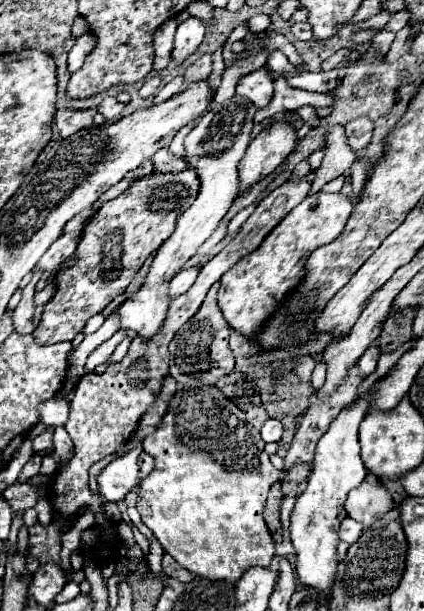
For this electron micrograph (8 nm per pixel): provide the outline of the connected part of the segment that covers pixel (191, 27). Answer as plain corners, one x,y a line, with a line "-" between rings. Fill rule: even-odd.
188,17
184,23
178,25
176,41
174,41
174,49
172,49
172,61
176,65
186,61
200,47
202,39
204,39
202,21
194,19
194,17

